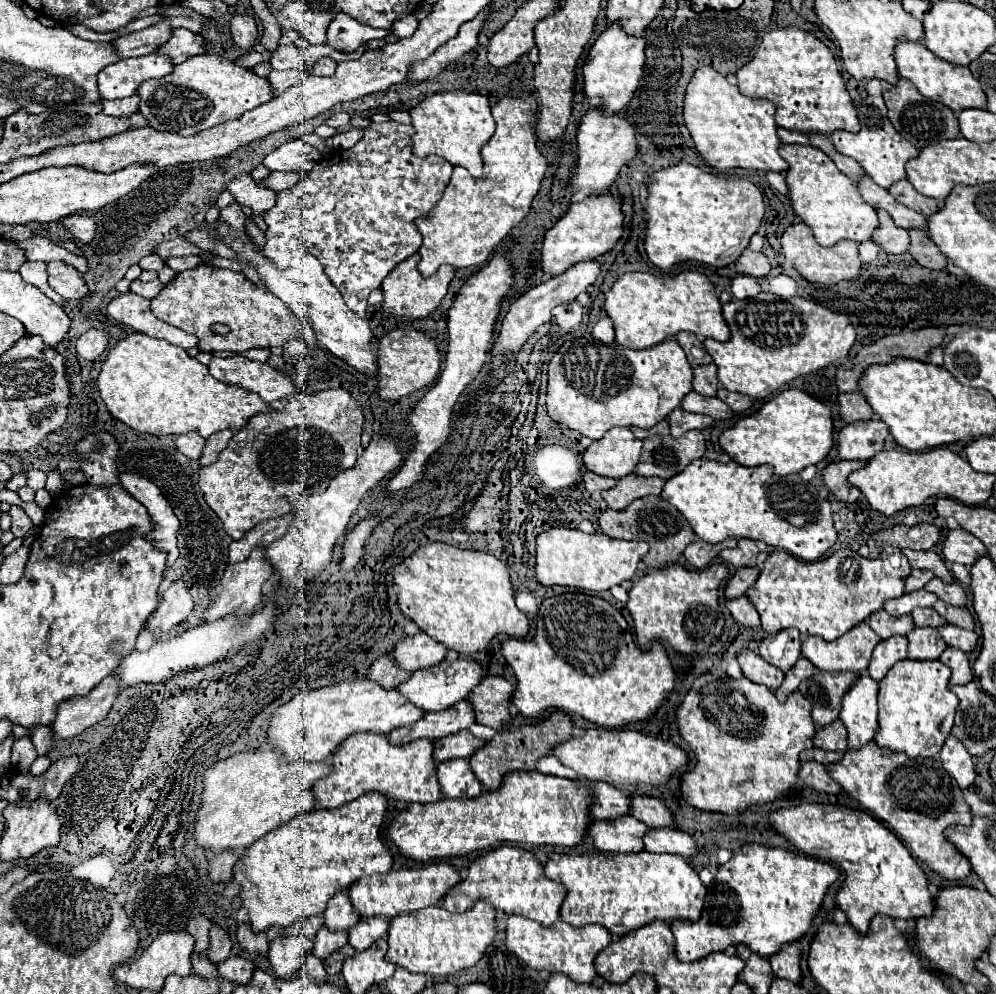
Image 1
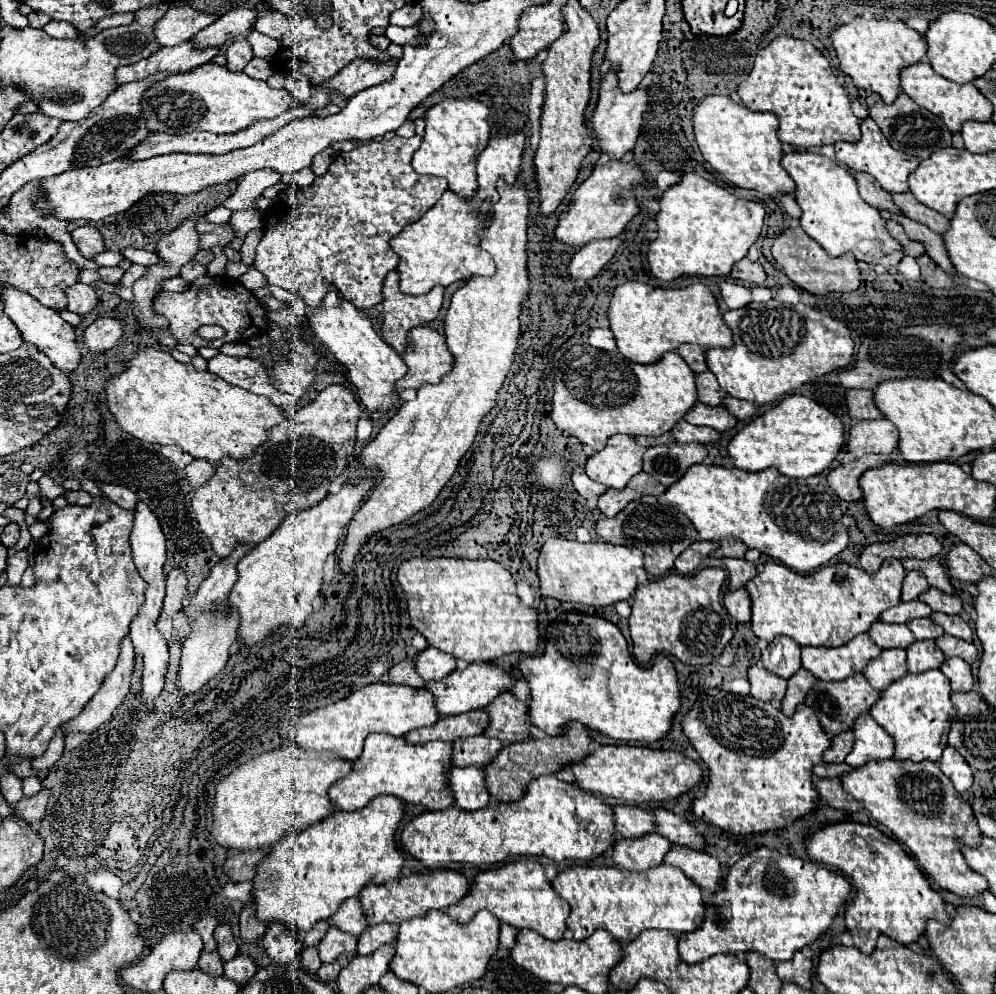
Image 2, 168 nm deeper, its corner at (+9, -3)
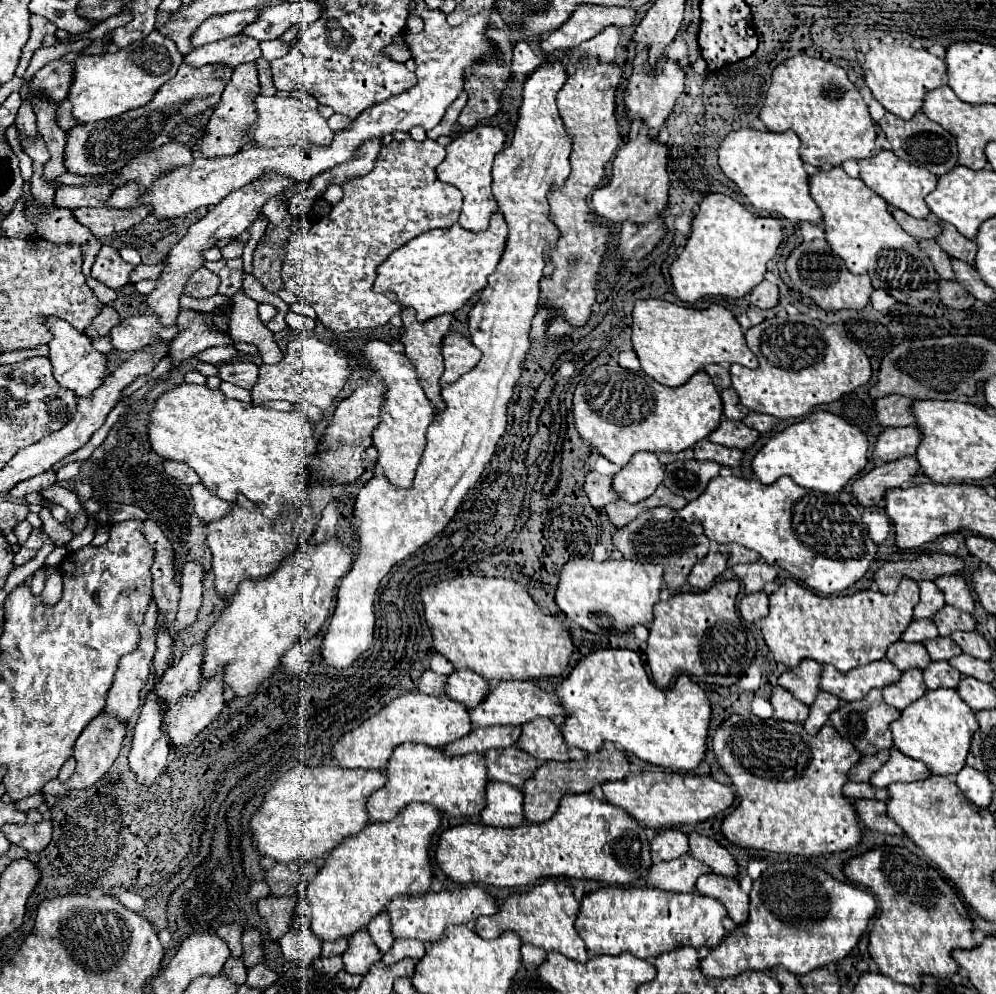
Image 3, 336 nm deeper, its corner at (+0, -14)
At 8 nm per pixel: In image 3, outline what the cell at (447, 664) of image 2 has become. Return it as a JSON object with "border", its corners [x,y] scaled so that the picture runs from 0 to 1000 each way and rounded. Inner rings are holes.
{"border":[[[457,673],[453,679],[449,679],[447,699],[451,703],[459,703],[461,707],[467,707],[467,711],[481,709],[489,697],[491,697],[491,685],[479,679],[477,675]]]}

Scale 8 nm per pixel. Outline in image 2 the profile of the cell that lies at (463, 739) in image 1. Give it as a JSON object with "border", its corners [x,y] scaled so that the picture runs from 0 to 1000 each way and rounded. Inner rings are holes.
{"border":[[[490,740],[464,742],[464,744],[454,746],[454,751],[456,751],[454,769],[462,771],[462,773],[468,773],[468,771],[486,773],[504,755],[504,746],[498,742],[490,742]]]}

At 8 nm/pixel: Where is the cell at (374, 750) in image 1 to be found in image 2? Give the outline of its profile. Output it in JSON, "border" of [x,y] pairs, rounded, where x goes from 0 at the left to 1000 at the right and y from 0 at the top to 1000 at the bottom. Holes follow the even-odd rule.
{"border":[[[371,738],[363,761],[355,767],[355,777],[331,793],[331,803],[339,815],[361,815],[373,803],[384,799],[400,801],[410,809],[424,809],[430,815],[452,813],[456,809],[456,799],[450,787],[450,779],[454,775],[452,751],[454,748],[442,744],[416,751],[400,740]]]}

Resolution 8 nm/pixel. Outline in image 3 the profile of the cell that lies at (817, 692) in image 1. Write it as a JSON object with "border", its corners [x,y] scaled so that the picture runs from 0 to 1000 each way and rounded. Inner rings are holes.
{"border":[[[872,695],[868,703],[862,705],[854,705],[854,707],[844,707],[840,715],[836,715],[832,719],[832,727],[842,735],[842,739],[846,739],[846,743],[854,745],[854,749],[858,749],[858,754],[866,760],[874,760],[881,758],[885,754],[893,754],[897,752],[897,743],[895,743],[895,735],[893,735],[893,727],[903,723],[903,715],[895,709],[891,709],[885,701],[885,695]]]}

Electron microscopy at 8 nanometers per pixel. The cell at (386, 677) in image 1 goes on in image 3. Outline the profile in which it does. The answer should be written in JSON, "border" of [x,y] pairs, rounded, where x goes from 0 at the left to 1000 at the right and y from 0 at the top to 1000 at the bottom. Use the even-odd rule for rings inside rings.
{"border":[[[429,673],[421,683],[419,695],[427,697],[427,699],[443,699],[445,691],[447,691],[447,679],[439,679]]]}

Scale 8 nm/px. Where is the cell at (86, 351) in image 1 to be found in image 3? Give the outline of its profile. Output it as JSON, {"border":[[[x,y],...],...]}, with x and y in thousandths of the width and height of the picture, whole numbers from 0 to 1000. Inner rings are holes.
{"border":[[[136,317],[119,323],[117,329],[111,331],[109,341],[117,353],[134,355],[150,345],[154,345],[158,339],[162,341],[176,341],[178,339],[178,327],[176,329],[162,329],[158,325],[156,317]]]}

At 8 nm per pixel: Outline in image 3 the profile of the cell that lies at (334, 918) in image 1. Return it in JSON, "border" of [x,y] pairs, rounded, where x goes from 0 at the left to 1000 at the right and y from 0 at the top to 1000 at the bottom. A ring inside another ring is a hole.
{"border":[[[383,916],[381,921],[377,921],[377,925],[372,925],[372,929],[368,931],[368,937],[374,945],[374,949],[381,953],[383,959],[391,957],[393,949],[395,949],[395,943],[393,943],[393,937],[391,937],[391,923],[389,923],[389,916]]]}

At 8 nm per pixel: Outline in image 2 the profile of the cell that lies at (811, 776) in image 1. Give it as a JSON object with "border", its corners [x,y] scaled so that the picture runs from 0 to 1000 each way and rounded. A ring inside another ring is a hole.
{"border":[[[843,783],[819,785],[819,795],[823,797],[825,805],[835,813],[843,813],[843,815],[851,815],[851,817],[865,815],[867,811],[863,807],[859,807],[851,797],[847,797],[847,793],[843,789],[845,789]]]}

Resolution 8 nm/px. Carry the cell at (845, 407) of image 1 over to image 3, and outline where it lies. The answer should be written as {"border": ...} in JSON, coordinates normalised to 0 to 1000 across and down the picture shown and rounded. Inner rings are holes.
{"border":[[[891,397],[887,401],[879,401],[879,422],[887,430],[909,430],[919,428],[917,418],[913,415],[913,407],[917,401],[903,399],[903,397]]]}

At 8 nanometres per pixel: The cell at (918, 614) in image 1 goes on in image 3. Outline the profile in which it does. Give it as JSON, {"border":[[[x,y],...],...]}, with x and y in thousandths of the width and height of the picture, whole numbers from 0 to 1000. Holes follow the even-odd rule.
{"border":[[[939,641],[939,643],[933,643],[931,647],[927,647],[931,657],[935,659],[937,665],[945,665],[945,663],[955,663],[959,659],[965,659],[965,651],[955,645],[953,641]]]}

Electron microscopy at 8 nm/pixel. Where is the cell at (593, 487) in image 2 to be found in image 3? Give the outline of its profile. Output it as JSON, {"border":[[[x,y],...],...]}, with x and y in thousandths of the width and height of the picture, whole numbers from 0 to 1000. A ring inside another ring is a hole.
{"border":[[[593,474],[587,480],[585,490],[587,490],[587,496],[589,496],[589,500],[597,512],[605,512],[609,506],[621,502],[619,496],[613,492],[613,480],[611,478],[603,478],[599,474]]]}

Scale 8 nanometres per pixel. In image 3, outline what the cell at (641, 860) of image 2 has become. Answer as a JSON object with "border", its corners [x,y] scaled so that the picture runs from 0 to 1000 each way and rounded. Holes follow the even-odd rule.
{"border":[[[694,860],[674,864],[674,868],[656,868],[650,878],[650,890],[670,896],[696,896],[702,880],[712,878],[712,872]]]}

